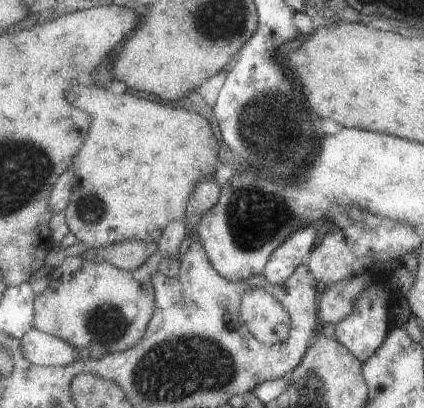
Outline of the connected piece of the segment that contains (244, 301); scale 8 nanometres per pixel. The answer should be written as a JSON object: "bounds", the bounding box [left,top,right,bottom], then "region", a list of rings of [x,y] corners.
{"bounds":[238,288,289,345],"region":[[[251,288],[239,294],[238,317],[255,340],[264,345],[280,344],[289,336],[288,313],[263,288]]]}

